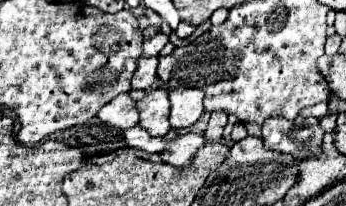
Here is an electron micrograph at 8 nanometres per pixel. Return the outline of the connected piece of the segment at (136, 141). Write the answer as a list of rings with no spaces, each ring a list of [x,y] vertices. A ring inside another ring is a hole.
[[[134,126],[134,128],[128,128],[124,132],[124,138],[126,138],[126,142],[128,142],[130,148],[146,150],[146,152],[152,152],[152,154],[160,154],[162,150],[166,150],[168,142],[172,142],[176,136],[178,136],[178,132],[170,130],[166,136],[154,138],[146,130],[142,130],[142,126]]]

